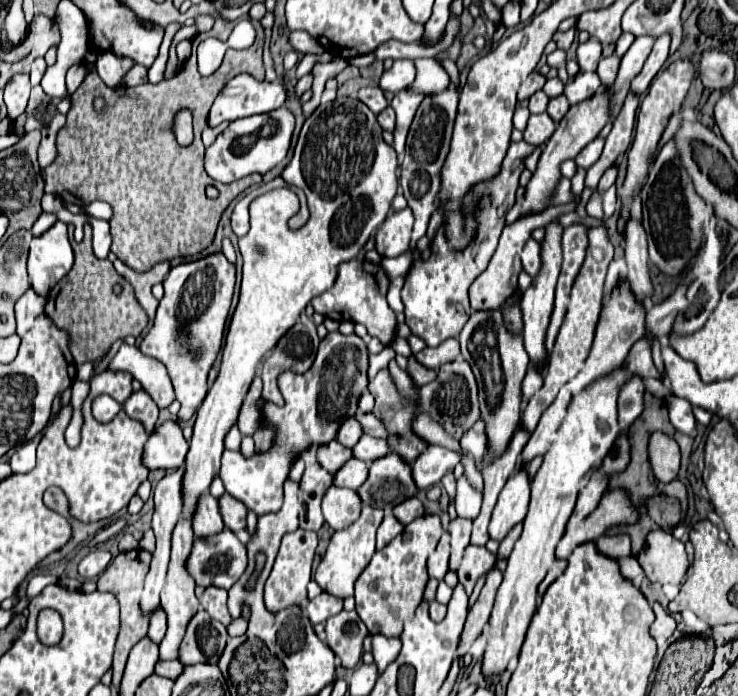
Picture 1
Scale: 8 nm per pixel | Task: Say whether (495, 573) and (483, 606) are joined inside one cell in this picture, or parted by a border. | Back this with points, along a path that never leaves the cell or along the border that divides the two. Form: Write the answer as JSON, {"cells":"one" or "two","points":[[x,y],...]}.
{"cells":"one","points":[[489,590]]}

